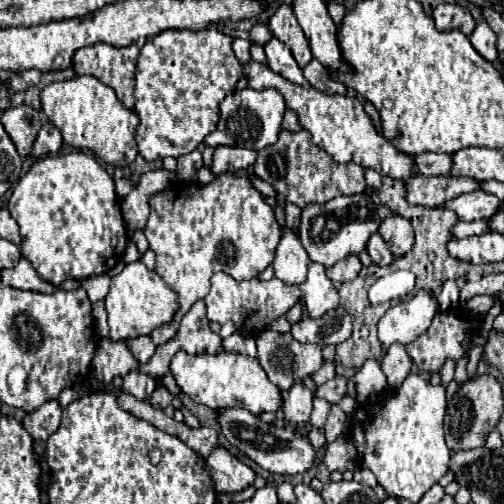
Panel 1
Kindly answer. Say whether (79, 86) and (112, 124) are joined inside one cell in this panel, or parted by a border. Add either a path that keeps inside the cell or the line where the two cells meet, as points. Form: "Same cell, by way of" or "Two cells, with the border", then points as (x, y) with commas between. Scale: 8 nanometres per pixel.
Same cell, by way of (93, 114)

